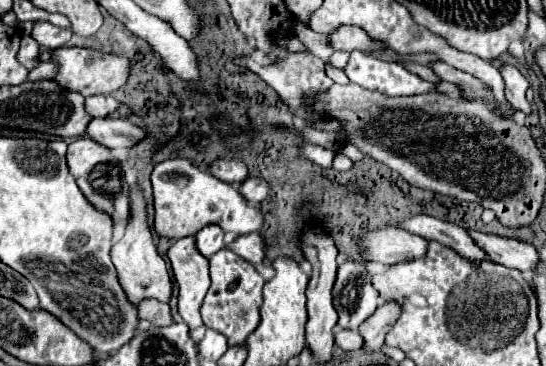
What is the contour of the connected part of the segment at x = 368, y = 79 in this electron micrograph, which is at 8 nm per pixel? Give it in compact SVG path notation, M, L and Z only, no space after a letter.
M359 50L351 52L345 74L351 82L367 90L377 90L385 96L425 94L435 88L435 84L421 80L417 74L407 72L399 62L383 62Z

